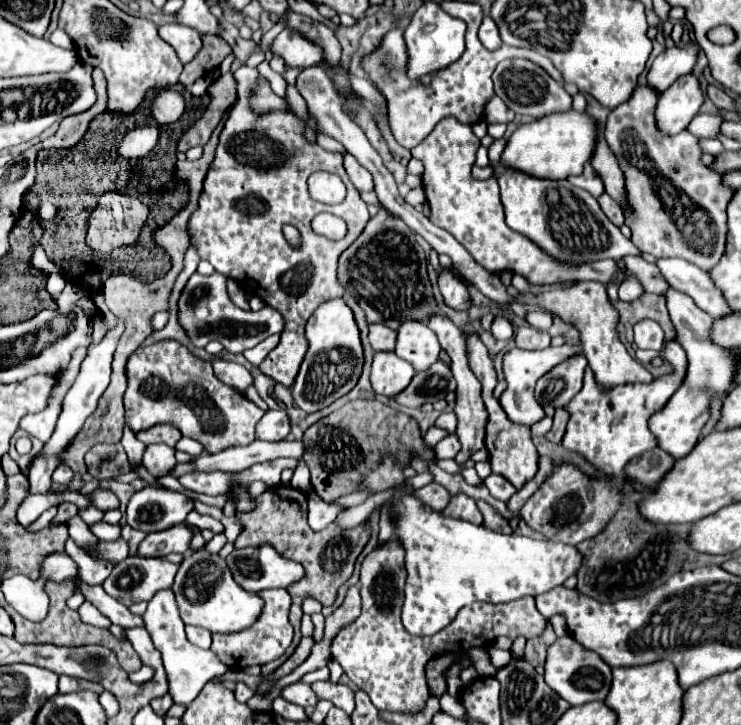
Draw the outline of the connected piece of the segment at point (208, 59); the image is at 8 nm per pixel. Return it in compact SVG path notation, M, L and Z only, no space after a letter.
M203 36L201 52L195 56L195 60L185 64L185 68L179 76L179 82L189 88L197 78L201 78L201 74L213 72L213 68L217 68L223 62L223 58L229 54L231 54L231 46L223 38Z

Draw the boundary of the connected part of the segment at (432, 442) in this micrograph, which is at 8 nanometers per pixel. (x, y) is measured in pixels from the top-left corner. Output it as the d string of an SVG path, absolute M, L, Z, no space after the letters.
M431 426L431 428L429 428L429 432L425 434L425 446L427 446L429 450L433 450L433 452L435 452L437 442L439 442L441 438L445 438L445 436L447 436L447 432L445 432L445 430L441 430L441 428L437 428L437 426Z

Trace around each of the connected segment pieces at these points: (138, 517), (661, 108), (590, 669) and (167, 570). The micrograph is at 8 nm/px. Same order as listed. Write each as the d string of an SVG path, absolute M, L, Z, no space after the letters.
M145 486L127 504L127 524L145 534L179 524L193 510L193 500L183 492Z
M685 74L677 78L659 96L659 104L655 110L657 128L669 136L679 134L695 118L703 100L703 88L695 74Z
M563 636L563 638L557 638L547 650L545 682L571 706L581 706L591 700L605 700L611 688L611 668L599 658L599 654L585 650L571 636Z
M129 556L113 568L109 578L103 582L107 594L123 604L151 600L159 590L173 586L173 578L179 564L165 558L143 558Z

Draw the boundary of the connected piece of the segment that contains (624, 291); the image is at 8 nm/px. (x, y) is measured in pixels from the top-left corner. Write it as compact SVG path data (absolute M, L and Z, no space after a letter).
M627 274L627 280L623 280L619 284L619 300L623 300L623 302L635 302L643 294L645 294L643 284L633 274Z

